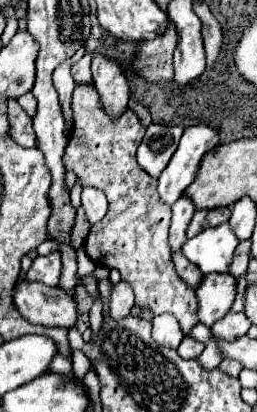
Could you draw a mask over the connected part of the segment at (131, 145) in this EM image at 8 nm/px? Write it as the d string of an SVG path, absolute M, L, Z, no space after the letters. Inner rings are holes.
M93 83L75 85L71 97L73 131L69 135L63 165L73 171L81 187L105 191L109 209L101 221L91 225L85 239L85 253L95 265L117 269L135 293L135 305L153 315L171 313L177 317L183 333L197 323L195 291L175 275L171 247L167 241L171 209L157 195L157 179L147 175L135 159L135 151L145 135L145 127L133 109L123 115L107 115L99 103Z

